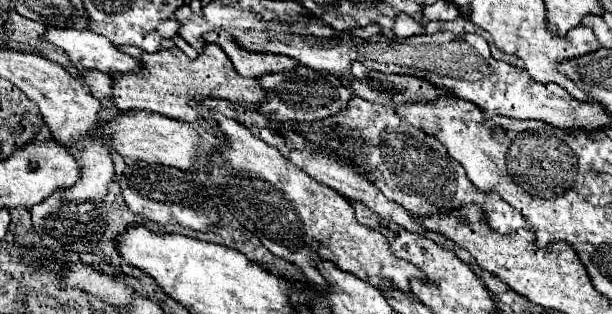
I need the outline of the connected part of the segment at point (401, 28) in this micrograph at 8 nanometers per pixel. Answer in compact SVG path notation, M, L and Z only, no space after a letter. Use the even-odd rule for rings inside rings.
M400 16L396 18L394 22L394 34L398 38L408 38L408 36L414 36L414 34L422 34L422 28L418 22L414 22L412 18L408 16Z

